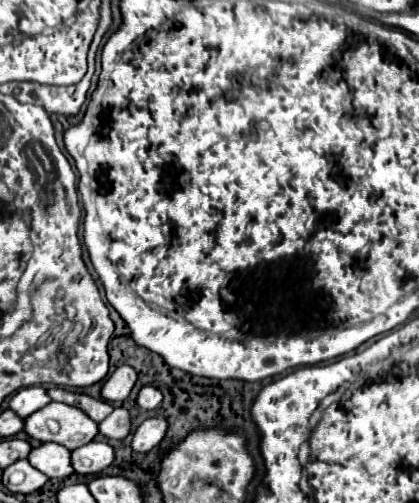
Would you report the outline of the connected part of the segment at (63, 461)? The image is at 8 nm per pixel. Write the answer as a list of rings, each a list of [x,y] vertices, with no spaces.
[[[54,442],[40,444],[38,448],[32,450],[32,456],[28,456],[28,460],[48,478],[66,478],[74,474],[72,452],[62,444],[54,444]]]

